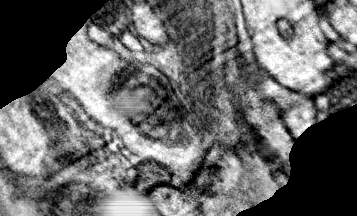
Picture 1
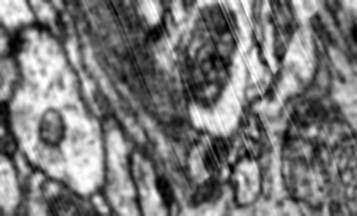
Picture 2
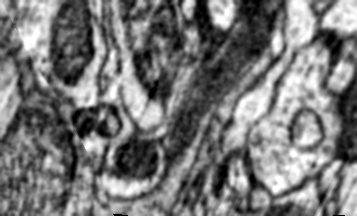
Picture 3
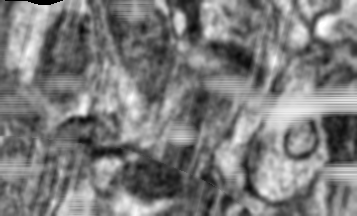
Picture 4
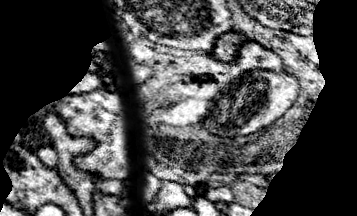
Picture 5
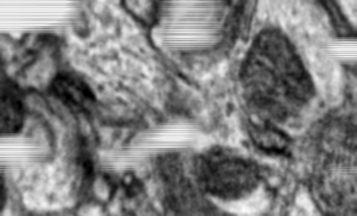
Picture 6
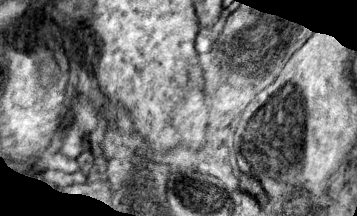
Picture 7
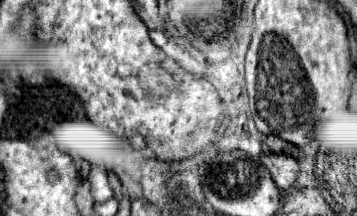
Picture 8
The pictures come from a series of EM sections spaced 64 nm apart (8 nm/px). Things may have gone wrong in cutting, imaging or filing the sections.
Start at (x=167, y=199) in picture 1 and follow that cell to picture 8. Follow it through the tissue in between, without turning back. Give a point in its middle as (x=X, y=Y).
(x=282, y=167)

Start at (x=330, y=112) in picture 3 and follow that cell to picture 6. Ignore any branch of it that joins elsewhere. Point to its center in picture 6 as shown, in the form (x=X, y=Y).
(x=38, y=190)

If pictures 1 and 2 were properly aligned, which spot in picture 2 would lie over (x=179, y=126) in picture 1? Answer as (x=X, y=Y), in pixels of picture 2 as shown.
(x=197, y=101)

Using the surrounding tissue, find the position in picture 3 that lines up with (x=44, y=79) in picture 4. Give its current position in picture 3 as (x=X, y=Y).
(x=50, y=69)

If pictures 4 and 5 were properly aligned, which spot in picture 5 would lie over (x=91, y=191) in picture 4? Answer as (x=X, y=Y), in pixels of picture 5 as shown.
(x=283, y=59)

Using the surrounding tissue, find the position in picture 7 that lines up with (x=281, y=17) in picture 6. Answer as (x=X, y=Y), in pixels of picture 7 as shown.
(x=314, y=77)

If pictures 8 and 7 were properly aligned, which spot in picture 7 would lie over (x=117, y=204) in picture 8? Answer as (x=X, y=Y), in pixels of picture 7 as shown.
(x=77, y=167)

